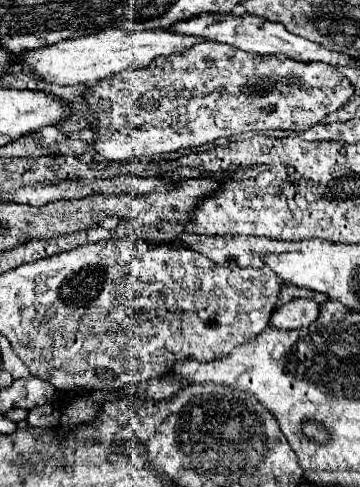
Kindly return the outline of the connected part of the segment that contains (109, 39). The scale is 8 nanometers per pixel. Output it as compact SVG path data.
M103 30L97 34L63 40L53 46L45 46L39 50L29 50L21 56L21 66L25 72L35 72L47 82L55 84L79 84L79 82L99 82L103 78L111 78L131 66L143 68L149 66L157 56L183 54L199 42L207 42L205 38L193 38L185 34L175 34L171 30Z

